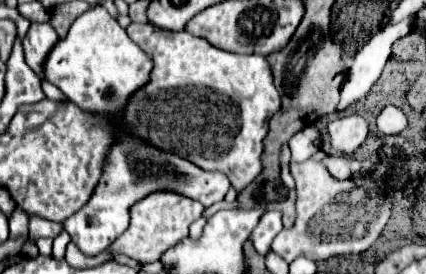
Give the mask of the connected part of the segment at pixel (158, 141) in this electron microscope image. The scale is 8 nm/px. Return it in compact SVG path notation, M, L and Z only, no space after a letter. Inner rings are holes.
M130 23L126 33L154 63L150 81L144 85L146 91L140 89L122 109L124 113L120 123L124 123L126 135L182 159L190 159L200 169L224 169L238 194L262 169L262 139L268 133L268 119L280 109L278 91L272 83L272 71L266 59L260 55L236 55L222 51L208 41L190 35L188 31L166 31L154 25L150 29L150 23Z

